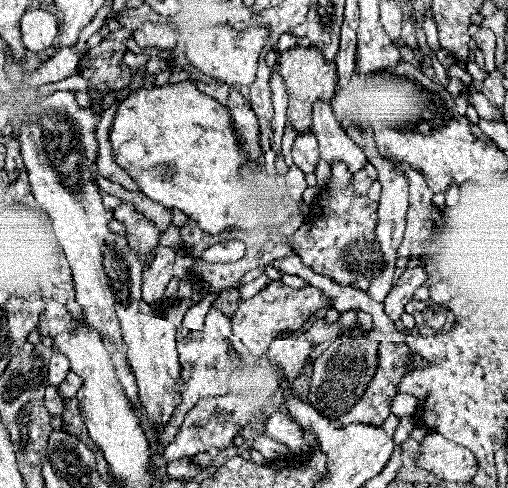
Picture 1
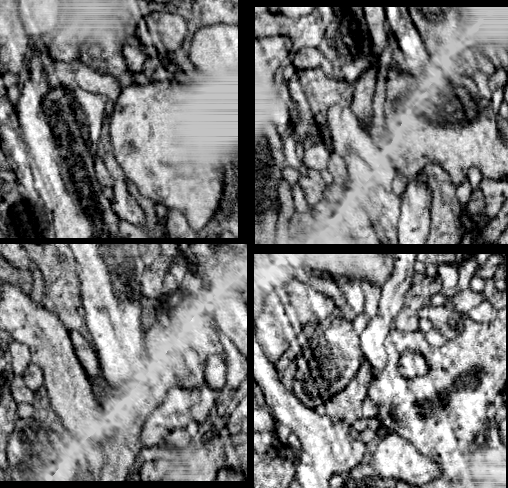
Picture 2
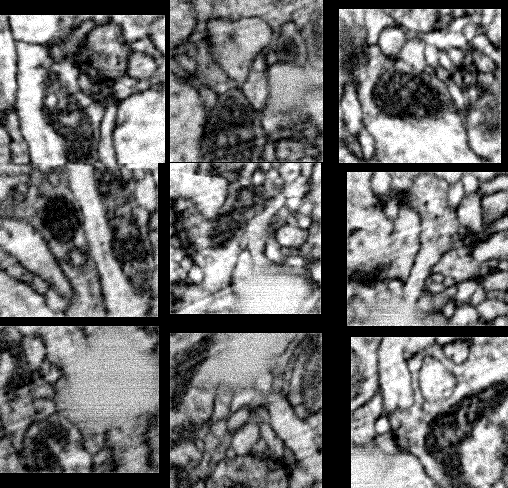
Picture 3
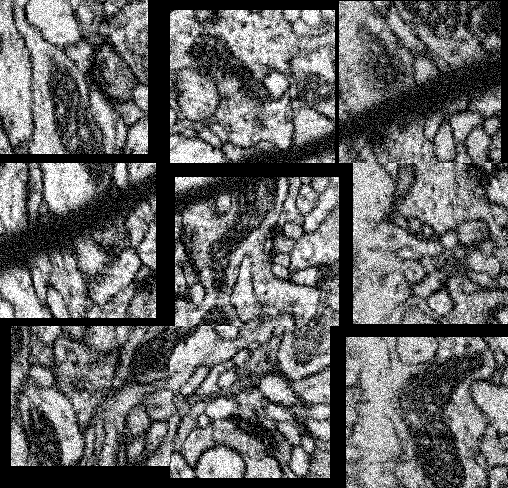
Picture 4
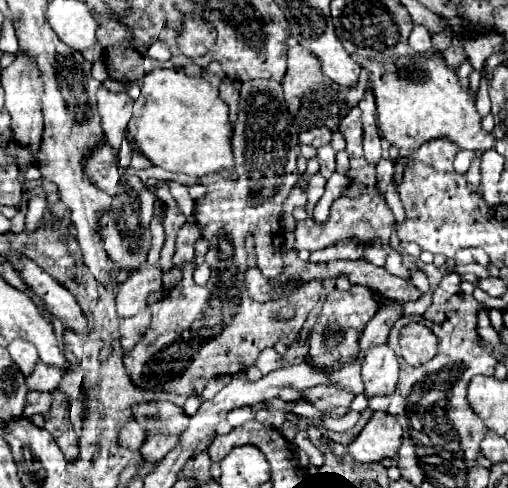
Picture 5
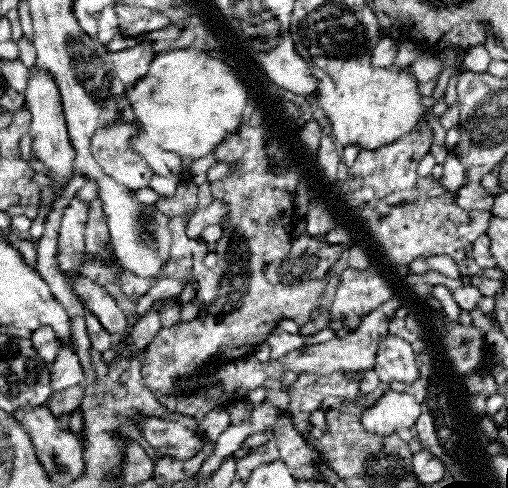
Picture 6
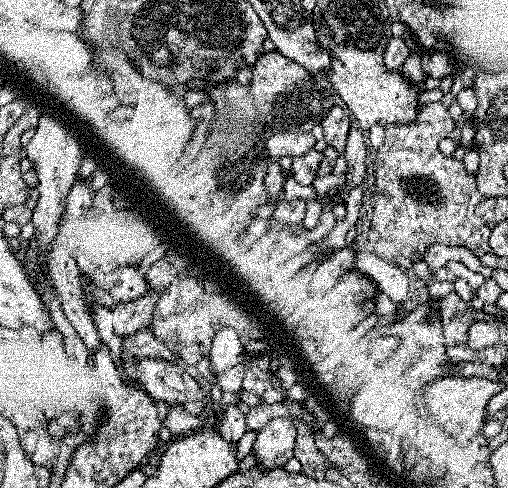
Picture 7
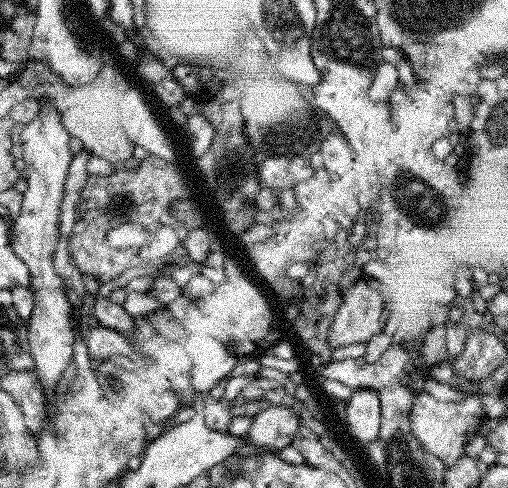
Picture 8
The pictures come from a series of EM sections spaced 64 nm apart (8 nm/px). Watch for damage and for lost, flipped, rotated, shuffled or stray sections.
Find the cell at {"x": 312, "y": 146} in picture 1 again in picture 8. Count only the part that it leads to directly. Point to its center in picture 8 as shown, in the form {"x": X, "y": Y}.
{"x": 278, "y": 175}

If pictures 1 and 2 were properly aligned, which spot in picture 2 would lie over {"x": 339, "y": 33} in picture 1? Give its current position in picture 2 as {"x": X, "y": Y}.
{"x": 360, "y": 51}

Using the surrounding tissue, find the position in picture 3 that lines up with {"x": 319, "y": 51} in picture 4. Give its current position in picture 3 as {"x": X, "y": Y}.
{"x": 290, "y": 9}

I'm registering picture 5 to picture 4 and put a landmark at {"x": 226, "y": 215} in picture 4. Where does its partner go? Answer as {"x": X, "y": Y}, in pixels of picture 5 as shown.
{"x": 233, "y": 194}

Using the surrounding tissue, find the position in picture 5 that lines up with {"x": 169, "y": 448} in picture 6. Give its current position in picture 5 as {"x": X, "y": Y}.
{"x": 152, "y": 421}

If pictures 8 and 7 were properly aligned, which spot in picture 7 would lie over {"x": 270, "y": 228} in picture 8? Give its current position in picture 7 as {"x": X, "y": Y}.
{"x": 265, "y": 204}

